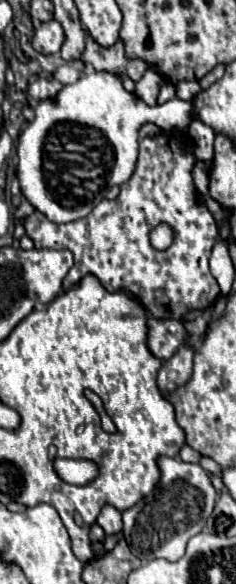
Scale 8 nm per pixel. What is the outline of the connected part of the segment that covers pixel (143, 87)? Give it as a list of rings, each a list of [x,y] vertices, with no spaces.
[[[148,68],[144,76],[136,82],[136,96],[144,100],[148,106],[154,106],[160,92],[160,82],[162,82],[162,76],[156,70]]]

